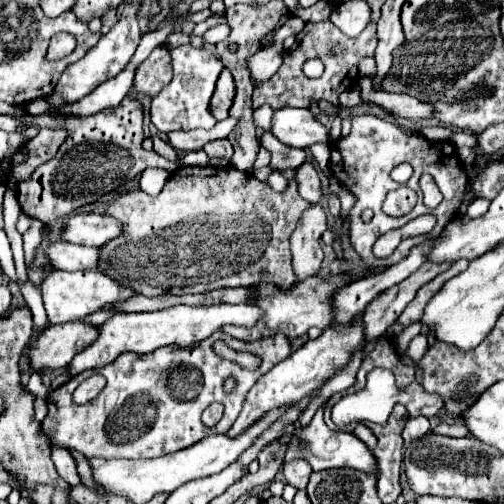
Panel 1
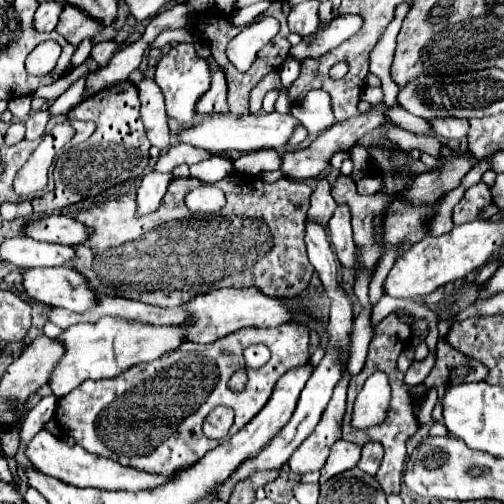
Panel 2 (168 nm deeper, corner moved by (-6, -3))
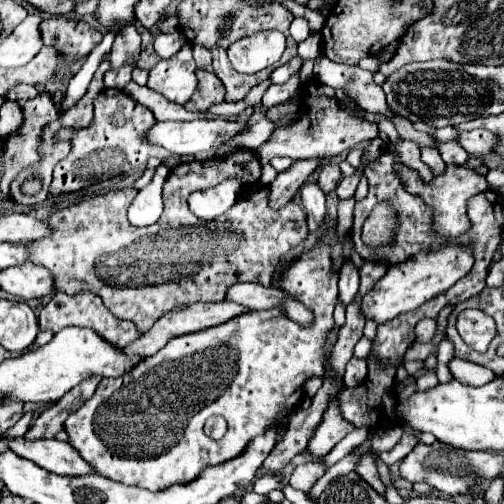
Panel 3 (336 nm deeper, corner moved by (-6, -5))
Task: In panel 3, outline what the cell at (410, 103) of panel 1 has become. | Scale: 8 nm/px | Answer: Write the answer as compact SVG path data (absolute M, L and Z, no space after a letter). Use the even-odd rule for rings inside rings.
M471 130L471 132L459 132L459 144L467 150L471 158L481 158L493 152L493 146L497 144L495 134Z

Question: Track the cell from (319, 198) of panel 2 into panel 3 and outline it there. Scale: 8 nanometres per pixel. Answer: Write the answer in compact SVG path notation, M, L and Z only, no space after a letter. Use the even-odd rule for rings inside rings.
M329 162L329 164L325 164L325 166L321 168L321 172L319 172L319 180L317 180L317 182L319 182L321 190L327 194L327 192L331 192L333 188L337 188L339 178L341 178L339 164L337 164L337 162Z

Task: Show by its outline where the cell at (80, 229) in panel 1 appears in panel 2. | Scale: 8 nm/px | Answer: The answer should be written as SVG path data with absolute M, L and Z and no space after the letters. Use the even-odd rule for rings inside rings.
M51 214L31 222L27 226L27 236L35 240L55 242L55 244L79 246L87 242L87 236L91 236L91 228L87 228L87 224L79 224L79 220L71 216Z

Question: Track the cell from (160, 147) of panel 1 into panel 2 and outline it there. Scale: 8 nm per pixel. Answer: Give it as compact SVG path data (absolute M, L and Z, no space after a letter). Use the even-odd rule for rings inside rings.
M141 80L137 84L141 96L141 119L145 124L147 138L159 150L169 146L169 128L167 128L167 114L163 104L163 94L153 80Z

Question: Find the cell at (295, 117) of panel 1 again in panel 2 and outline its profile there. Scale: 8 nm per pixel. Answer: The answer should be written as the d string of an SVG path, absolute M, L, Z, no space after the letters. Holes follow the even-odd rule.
M215 114L215 116L205 116L201 118L195 126L185 128L179 132L179 140L197 148L205 148L211 154L217 152L255 152L255 150L263 150L263 148L285 148L293 136L293 132L297 130L297 126L301 126L301 122L293 116L293 114L263 114L263 116L243 116L237 118L233 114Z

